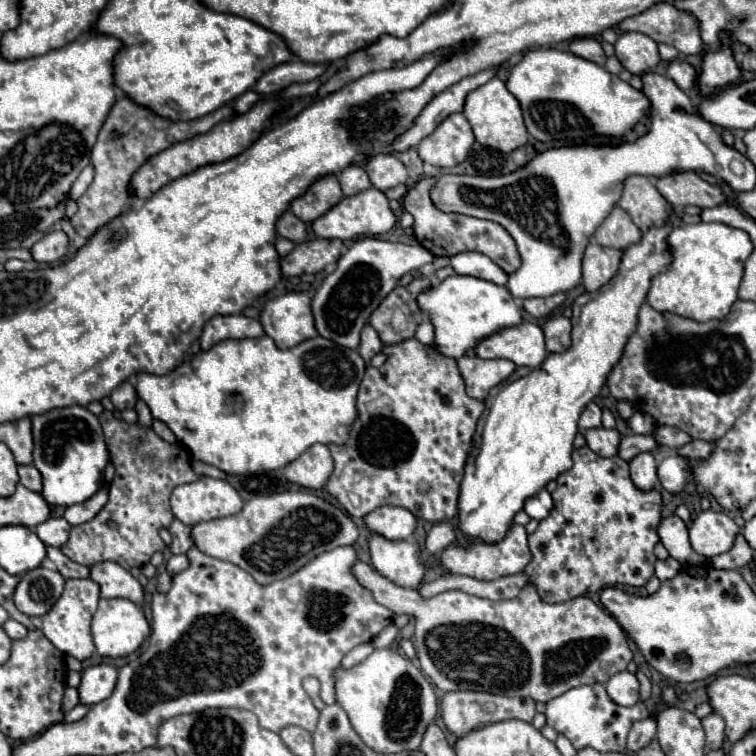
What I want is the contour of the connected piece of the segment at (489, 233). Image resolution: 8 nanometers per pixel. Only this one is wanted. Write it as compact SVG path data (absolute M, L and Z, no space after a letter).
M423 178L417 182L417 186L413 190L409 190L405 194L405 198L401 200L403 208L413 214L415 224L415 236L417 240L435 256L453 256L459 252L481 252L485 256L489 256L497 266L501 266L507 274L515 272L521 266L521 258L515 246L515 240L511 238L511 234L497 222L491 220L479 220L479 218L471 218L471 216L463 216L463 214L445 214L441 212L431 200L429 200L429 192L433 188L435 180L431 178Z

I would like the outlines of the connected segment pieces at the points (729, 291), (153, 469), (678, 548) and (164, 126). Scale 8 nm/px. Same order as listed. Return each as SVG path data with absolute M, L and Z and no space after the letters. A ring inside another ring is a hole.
M721 222L677 224L667 236L671 262L665 272L653 276L647 302L659 312L673 312L697 322L725 318L737 300L743 264L753 252L747 232Z
M107 410L99 414L99 422L111 462L115 466L109 500L93 520L71 528L69 540L61 550L73 562L85 566L113 560L125 570L141 568L151 560L155 552L161 552L165 548L159 530L169 528L169 524L173 522L173 512L169 508L171 490L179 484L195 482L199 476L191 468L191 454L183 444L169 444L161 440L153 432L153 428L141 426L139 422L127 424ZM107 512L109 520L115 522L115 526L107 524Z
M671 514L665 520L661 520L657 532L659 532L661 544L667 548L669 556L679 560L683 568L695 568L695 566L707 564L707 560L703 556L693 552L691 542L689 542L687 524L679 516Z
M123 96L115 102L115 106L111 108L103 128L99 130L97 142L93 146L91 152L91 164L95 168L95 178L91 182L91 186L87 188L87 192L77 200L79 210L73 216L73 228L77 230L79 236L89 236L93 234L97 228L101 228L103 224L107 224L109 220L113 220L115 216L119 216L125 206L129 206L135 196L129 190L129 180L133 176L133 172L153 154L173 146L175 142L193 138L197 134L205 134L209 132L215 124L229 120L235 116L233 104L225 104L221 108L217 108L215 112L197 118L197 120L189 120L189 122L173 122L167 120L159 114L155 114L149 108L143 108L139 104L135 104L131 98Z

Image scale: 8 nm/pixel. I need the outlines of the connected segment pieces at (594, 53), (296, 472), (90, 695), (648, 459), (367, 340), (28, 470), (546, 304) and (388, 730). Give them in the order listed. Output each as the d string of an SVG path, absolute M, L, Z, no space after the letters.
M575 38L571 42L571 52L579 58L585 58L589 62L595 62L599 66L605 66L605 52L601 48L601 44L595 38Z
M313 444L297 460L285 466L287 480L311 490L323 488L331 472L333 472L333 458L325 444Z
M109 664L87 668L81 674L81 684L77 688L79 702L85 706L93 706L107 700L115 688L115 682L117 682L117 668Z
M639 454L629 462L629 466L631 480L639 490L649 492L657 486L657 462L653 454Z
M365 326L363 328L363 332L361 332L361 344L359 344L359 354L363 356L363 360L367 362L367 364L371 364L371 358L375 356L375 354L379 354L381 352L381 348L383 348L383 344L381 344L381 340L379 340L379 336L377 336L377 332L373 330L373 326Z
M19 466L19 482L25 486L25 488L29 488L29 490L33 490L33 492L41 492L41 474L39 474L39 470L35 468L35 466Z
M555 294L549 298L529 298L529 300L523 300L523 308L533 318L545 318L555 308L559 308L563 304L563 300L565 300L565 294Z
M373 650L369 658L363 662L351 666L351 668L335 668L335 692L337 692L337 704L347 712L353 730L359 734L359 738L377 754L395 754L403 750L417 750L421 744L421 736L425 728L429 726L429 720L435 720L437 714L437 696L431 688L431 684L425 680L425 676L395 650Z

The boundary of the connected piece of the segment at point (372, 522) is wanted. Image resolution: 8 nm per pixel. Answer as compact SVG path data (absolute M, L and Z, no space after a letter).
M381 506L365 516L367 528L371 532L381 532L389 540L407 540L417 528L417 518L401 506Z

